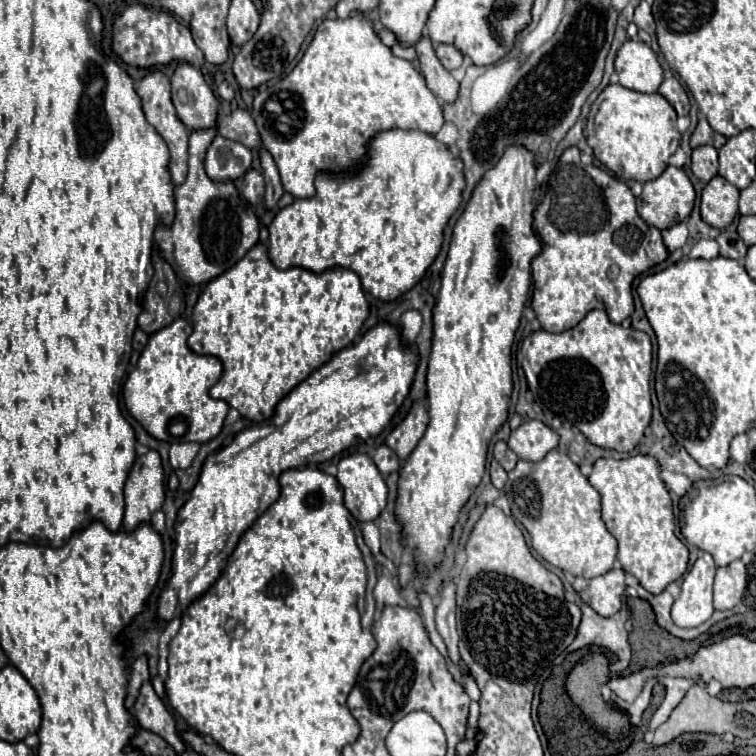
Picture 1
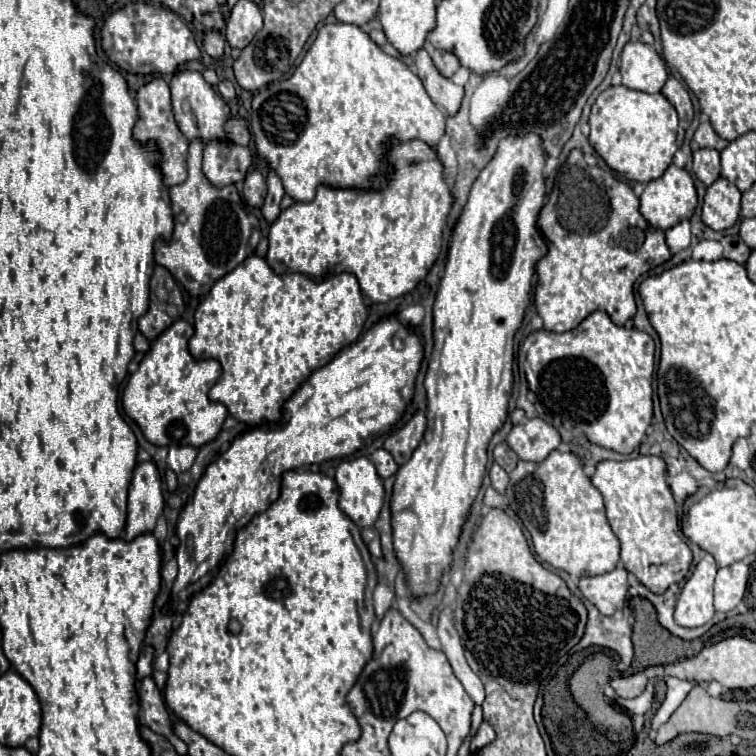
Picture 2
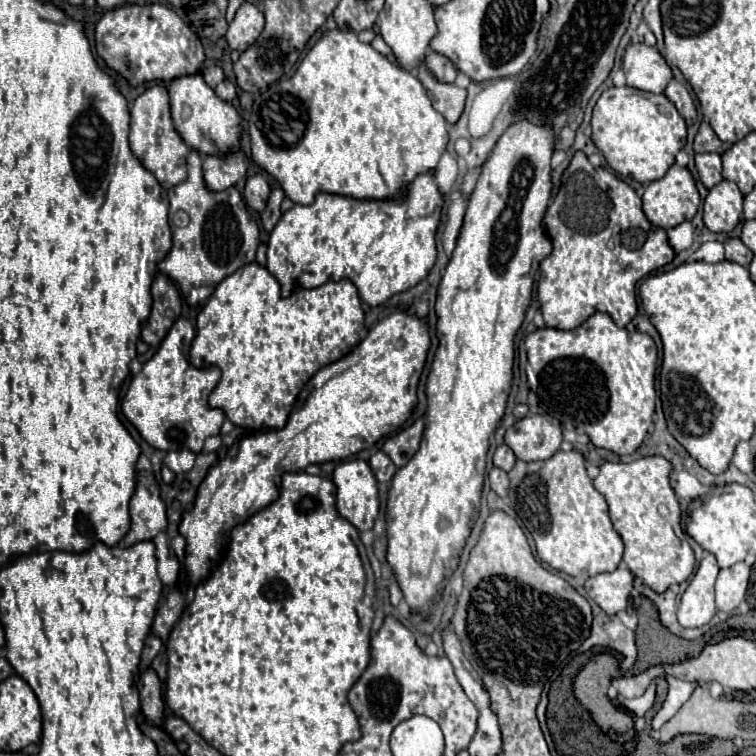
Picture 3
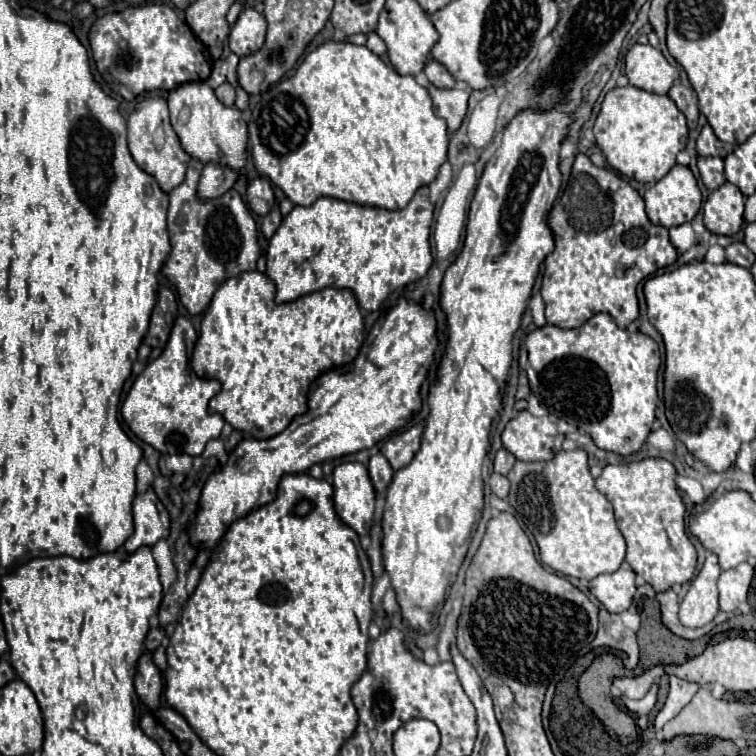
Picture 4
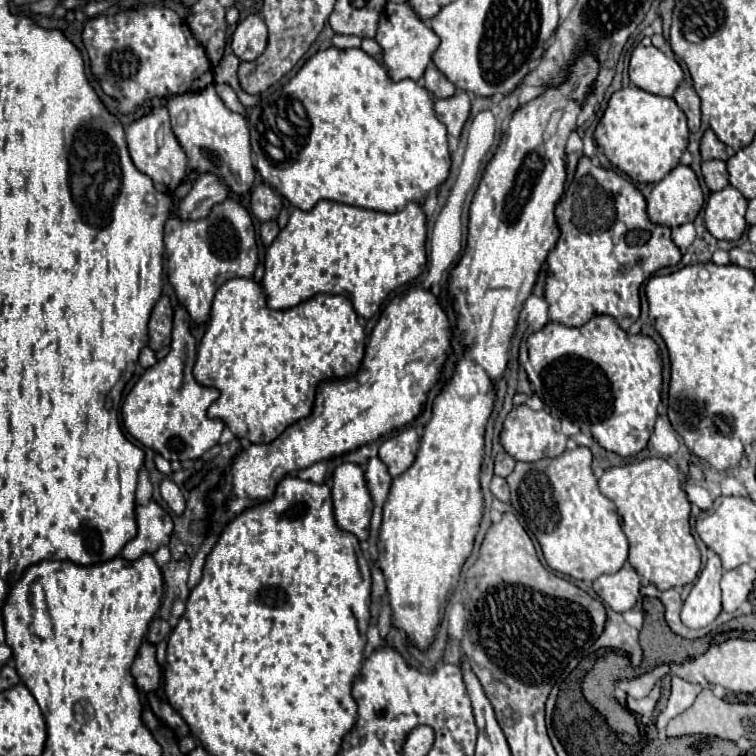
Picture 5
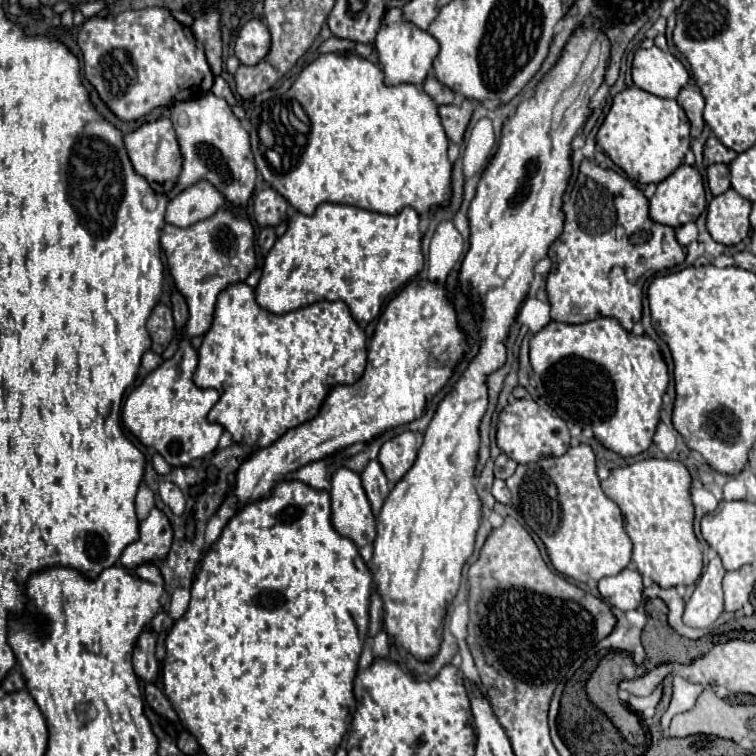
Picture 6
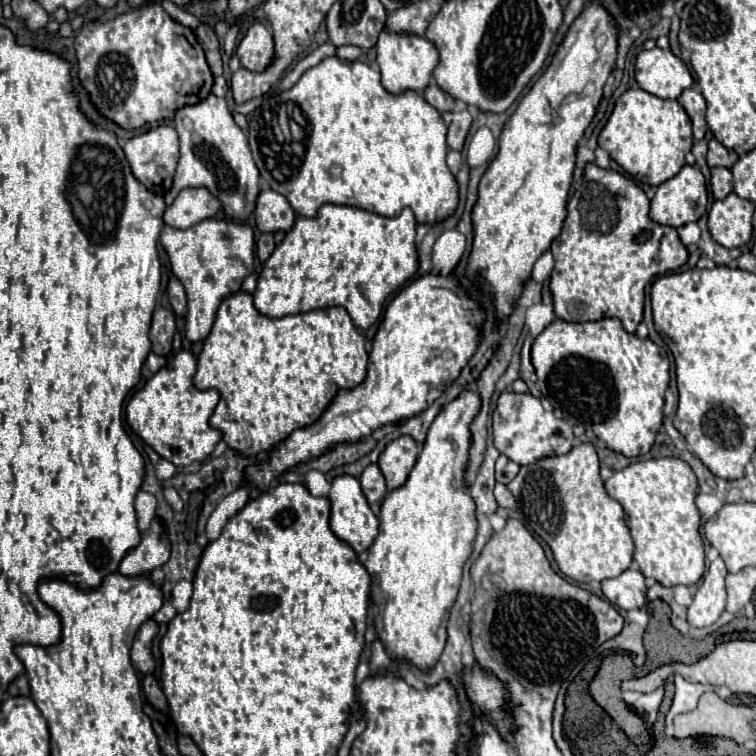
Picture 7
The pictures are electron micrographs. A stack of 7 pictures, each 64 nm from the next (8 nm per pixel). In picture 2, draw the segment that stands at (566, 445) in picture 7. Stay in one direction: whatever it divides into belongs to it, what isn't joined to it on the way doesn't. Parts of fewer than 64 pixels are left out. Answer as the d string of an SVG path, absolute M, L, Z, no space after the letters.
M530 418L510 430L506 444L518 454L520 460L540 462L558 448L560 432L542 418Z

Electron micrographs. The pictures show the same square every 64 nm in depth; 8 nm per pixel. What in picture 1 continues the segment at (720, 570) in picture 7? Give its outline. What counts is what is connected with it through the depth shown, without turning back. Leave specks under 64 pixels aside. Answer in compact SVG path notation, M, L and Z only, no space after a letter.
M702 554L682 582L682 592L672 606L672 620L680 628L704 624L712 612L712 580L716 564L710 554Z

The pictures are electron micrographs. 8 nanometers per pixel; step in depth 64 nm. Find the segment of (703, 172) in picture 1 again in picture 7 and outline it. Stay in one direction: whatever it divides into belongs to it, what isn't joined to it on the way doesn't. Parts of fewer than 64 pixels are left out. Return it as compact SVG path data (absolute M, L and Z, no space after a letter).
M712 168L712 180L710 188L716 200L724 200L730 192L734 192L734 182L732 182L732 172L728 168Z

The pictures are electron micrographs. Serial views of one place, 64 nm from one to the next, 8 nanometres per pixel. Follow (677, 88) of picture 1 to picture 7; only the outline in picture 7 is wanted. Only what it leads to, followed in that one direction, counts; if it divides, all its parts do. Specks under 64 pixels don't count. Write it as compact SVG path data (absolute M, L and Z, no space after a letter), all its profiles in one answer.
M688 88L688 90L684 90L680 94L678 102L682 104L682 108L686 110L686 114L692 120L694 140L702 140L704 134L706 134L706 130L708 130L706 118L704 118L704 114L706 114L706 100L704 100L704 96L696 88Z

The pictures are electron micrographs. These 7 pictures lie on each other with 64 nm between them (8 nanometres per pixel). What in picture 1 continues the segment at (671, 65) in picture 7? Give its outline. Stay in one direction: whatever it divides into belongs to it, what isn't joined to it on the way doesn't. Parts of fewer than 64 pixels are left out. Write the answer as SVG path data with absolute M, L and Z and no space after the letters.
M626 40L616 56L616 72L624 88L636 92L656 92L664 80L664 70L652 48L640 40Z

